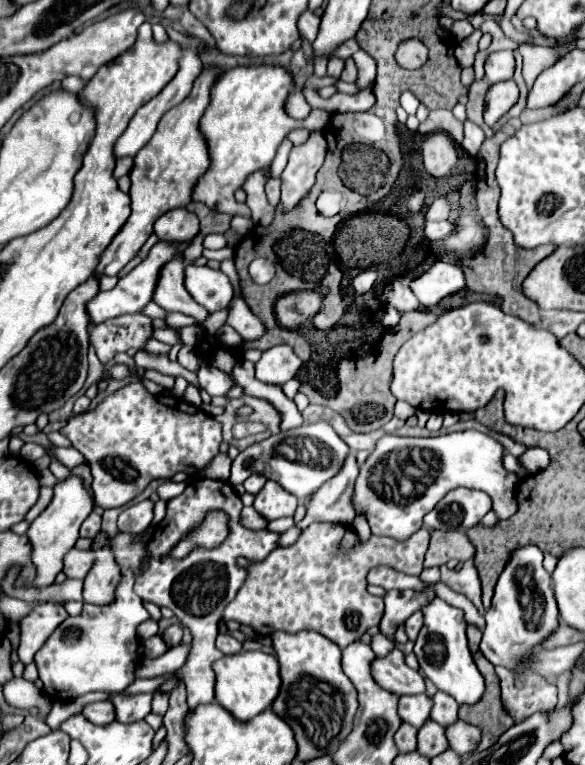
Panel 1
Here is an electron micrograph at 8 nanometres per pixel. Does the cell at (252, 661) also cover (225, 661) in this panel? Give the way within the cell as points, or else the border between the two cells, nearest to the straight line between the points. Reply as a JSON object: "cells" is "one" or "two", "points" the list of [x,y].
{"cells":"one","points":[[239,661]]}

